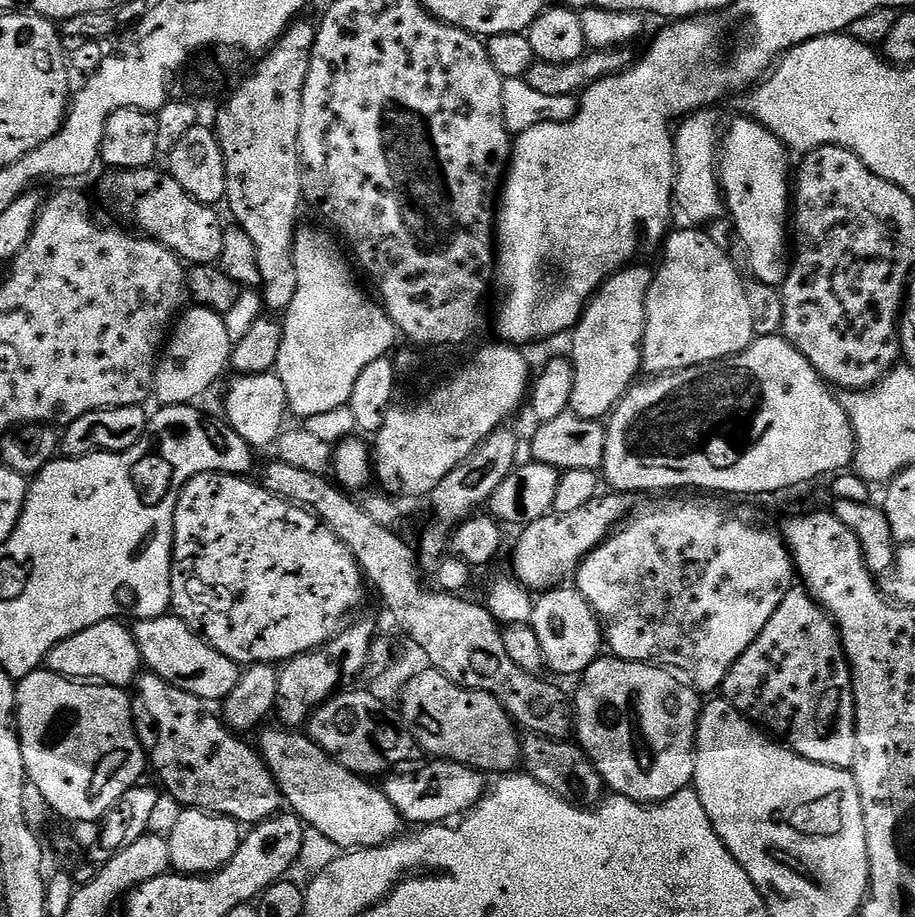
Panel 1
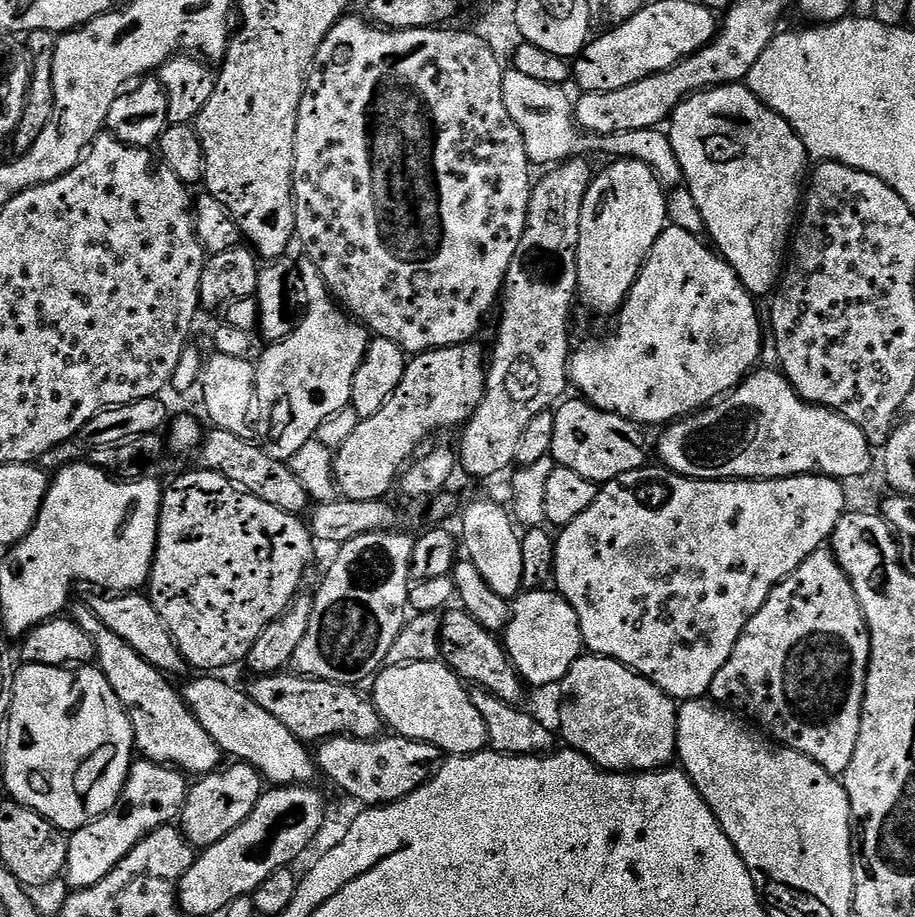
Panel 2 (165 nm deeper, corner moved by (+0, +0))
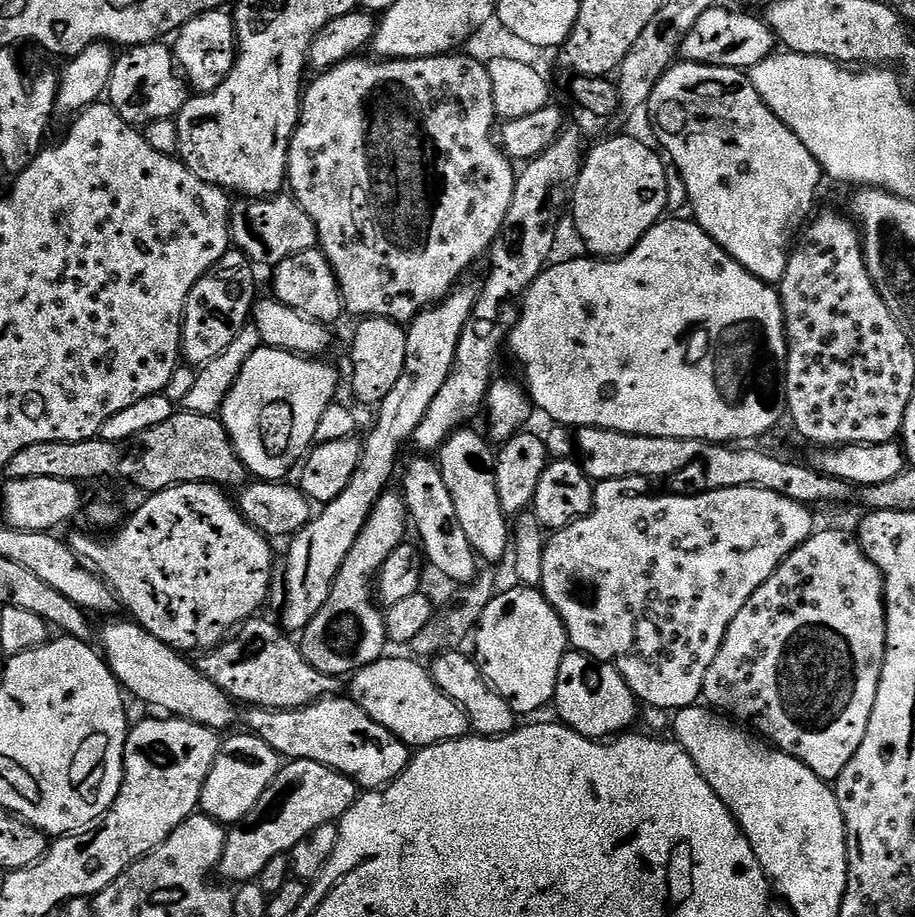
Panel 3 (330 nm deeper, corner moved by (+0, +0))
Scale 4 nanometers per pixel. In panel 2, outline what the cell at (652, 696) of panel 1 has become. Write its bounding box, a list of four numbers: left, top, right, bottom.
[559,654,678,774]

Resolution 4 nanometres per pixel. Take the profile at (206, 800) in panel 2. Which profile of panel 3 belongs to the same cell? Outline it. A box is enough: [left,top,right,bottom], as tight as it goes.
[199,735,282,826]

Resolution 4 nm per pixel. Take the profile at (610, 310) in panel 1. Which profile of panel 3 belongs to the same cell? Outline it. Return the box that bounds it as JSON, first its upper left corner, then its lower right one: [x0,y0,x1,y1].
[572,136,666,257]

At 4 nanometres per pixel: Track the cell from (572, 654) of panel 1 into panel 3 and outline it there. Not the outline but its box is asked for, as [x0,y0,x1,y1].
[474,587,570,714]

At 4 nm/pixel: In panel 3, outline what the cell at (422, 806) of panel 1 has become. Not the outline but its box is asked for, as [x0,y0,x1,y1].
[248,694,410,790]

